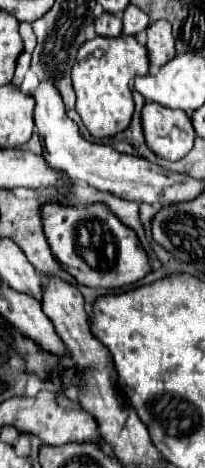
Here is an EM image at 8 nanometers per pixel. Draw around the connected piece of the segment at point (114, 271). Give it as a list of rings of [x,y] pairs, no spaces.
[[[46,204],[42,208],[42,218],[46,218],[46,238],[50,238],[54,258],[68,274],[88,288],[124,288],[136,284],[152,270],[136,232],[114,218],[106,206],[94,204],[86,208]]]

